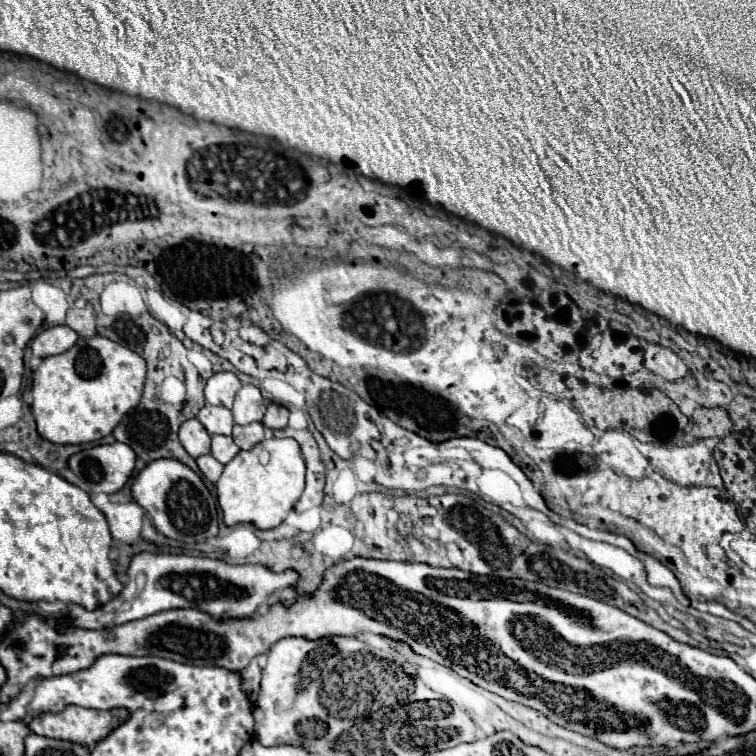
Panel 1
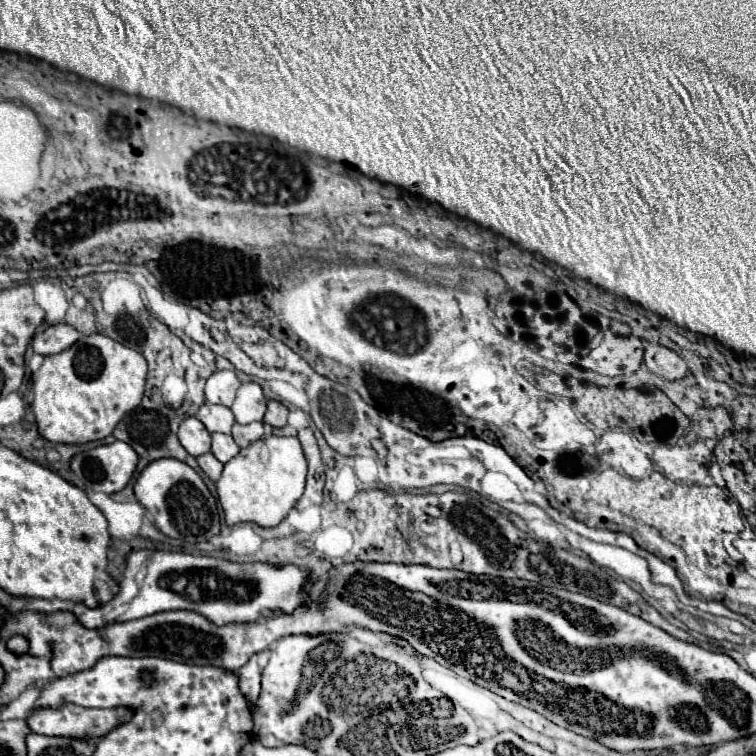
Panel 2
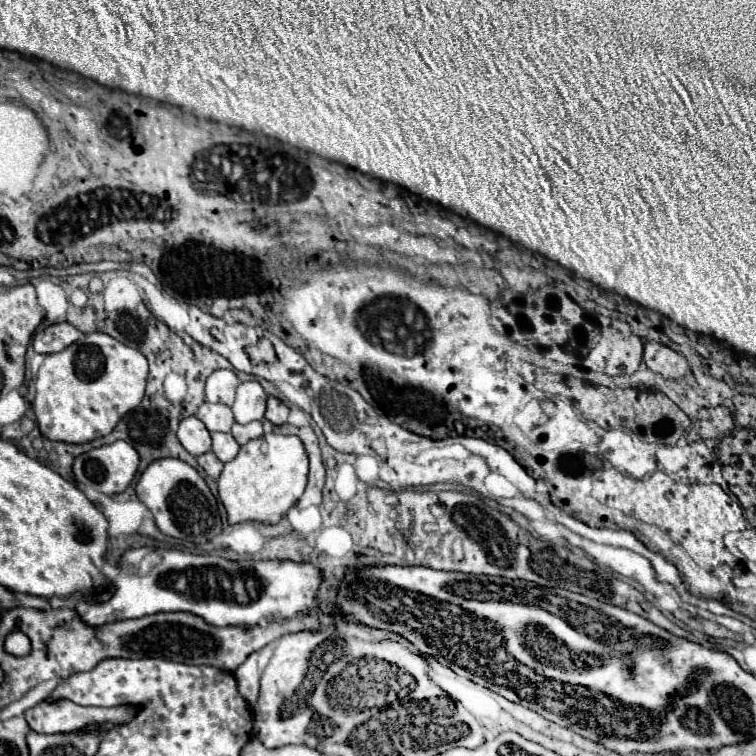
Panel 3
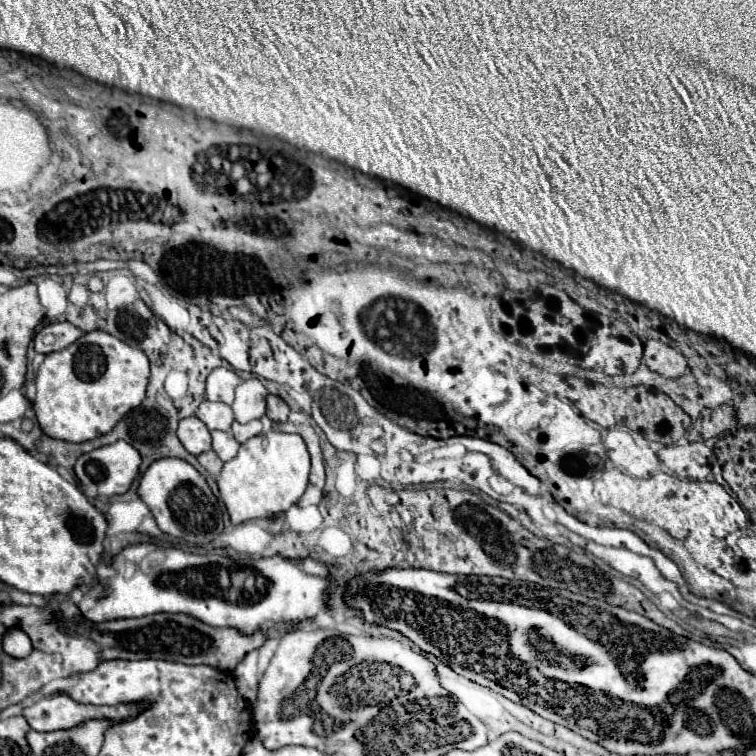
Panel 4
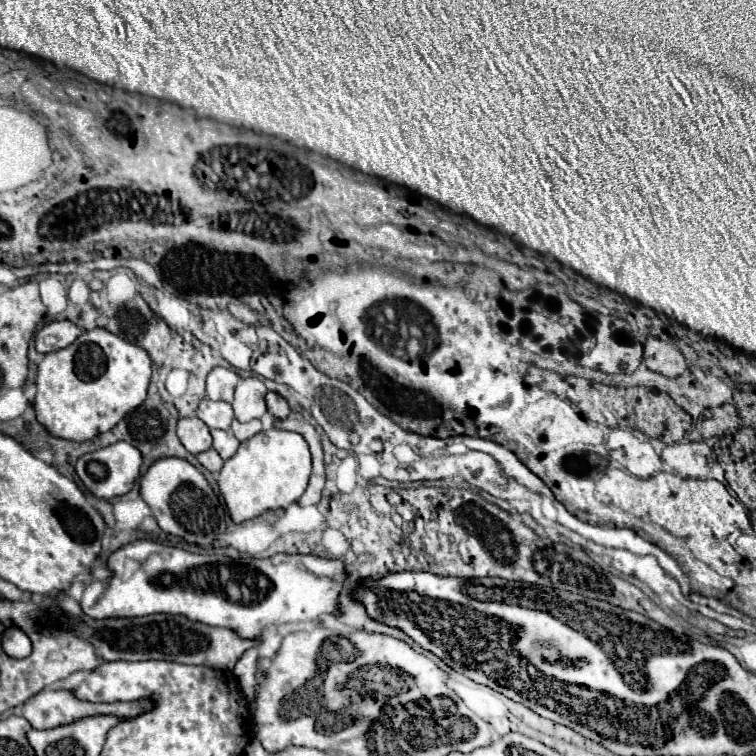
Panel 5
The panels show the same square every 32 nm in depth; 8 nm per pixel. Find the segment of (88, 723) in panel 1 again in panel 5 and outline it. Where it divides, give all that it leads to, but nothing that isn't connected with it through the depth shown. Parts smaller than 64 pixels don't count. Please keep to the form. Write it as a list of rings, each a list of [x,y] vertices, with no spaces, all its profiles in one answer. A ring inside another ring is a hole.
[[[44,690],[40,694],[36,694],[34,698],[30,698],[24,708],[22,708],[22,716],[32,724],[32,728],[36,730],[48,730],[48,728],[58,728],[64,724],[74,724],[76,720],[88,718],[88,716],[102,716],[102,714],[110,714],[110,716],[120,716],[120,720],[128,720],[128,718],[136,718],[142,712],[148,712],[152,708],[150,700],[136,700],[136,702],[114,702],[114,704],[92,704],[92,702],[82,702],[78,700],[70,690]]]

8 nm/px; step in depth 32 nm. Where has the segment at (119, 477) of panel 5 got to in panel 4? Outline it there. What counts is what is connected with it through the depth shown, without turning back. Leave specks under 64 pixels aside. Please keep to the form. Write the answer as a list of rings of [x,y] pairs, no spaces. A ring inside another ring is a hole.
[[[124,440],[82,454],[74,464],[80,484],[94,486],[100,496],[108,498],[124,494],[134,482],[138,468],[140,454]]]

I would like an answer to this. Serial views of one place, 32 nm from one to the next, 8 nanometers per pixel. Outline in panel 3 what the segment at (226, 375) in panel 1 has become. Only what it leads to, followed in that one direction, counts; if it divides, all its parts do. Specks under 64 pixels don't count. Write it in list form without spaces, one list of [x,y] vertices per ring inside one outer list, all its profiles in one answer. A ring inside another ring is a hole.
[[[214,370],[206,380],[206,400],[230,406],[240,380],[234,370]]]

